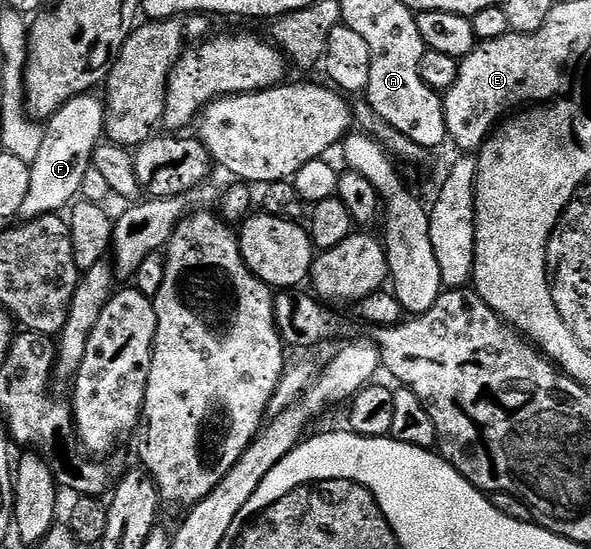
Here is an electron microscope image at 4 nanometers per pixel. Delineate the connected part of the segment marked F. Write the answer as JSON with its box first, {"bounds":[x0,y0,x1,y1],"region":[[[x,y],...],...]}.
{"bounds":[19,94,105,221],"region":[[[97,94],[71,98],[71,102],[64,104],[54,116],[49,117],[44,129],[43,146],[39,146],[39,155],[31,166],[27,198],[23,201],[19,215],[22,221],[33,220],[37,216],[49,213],[60,213],[63,210],[60,208],[68,209],[80,197],[83,178],[93,162],[93,151],[97,149],[98,144],[102,143],[105,136],[104,99]]]}

